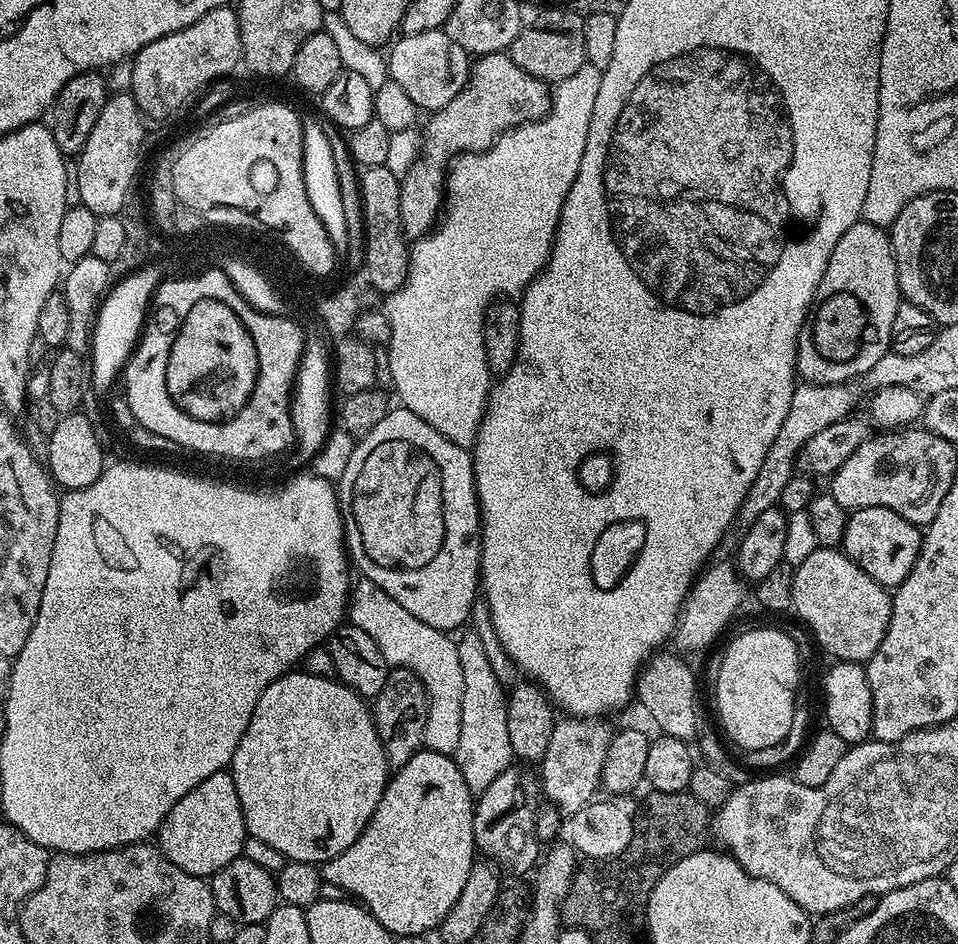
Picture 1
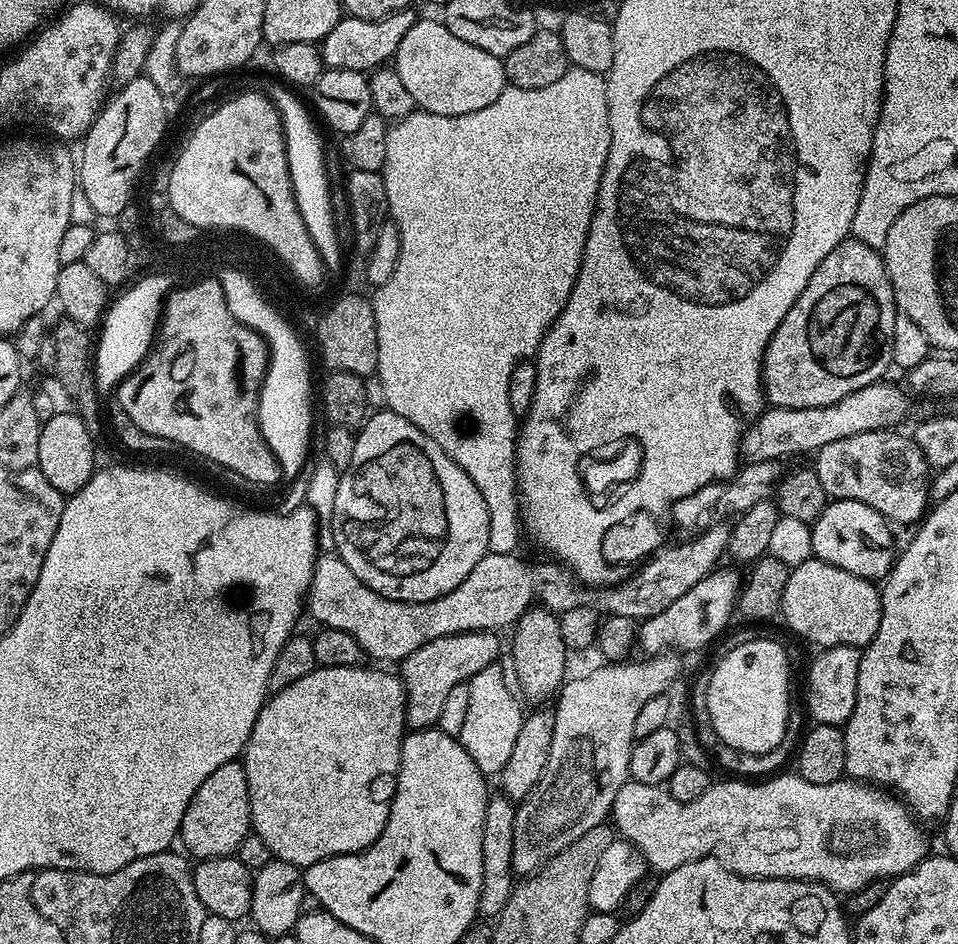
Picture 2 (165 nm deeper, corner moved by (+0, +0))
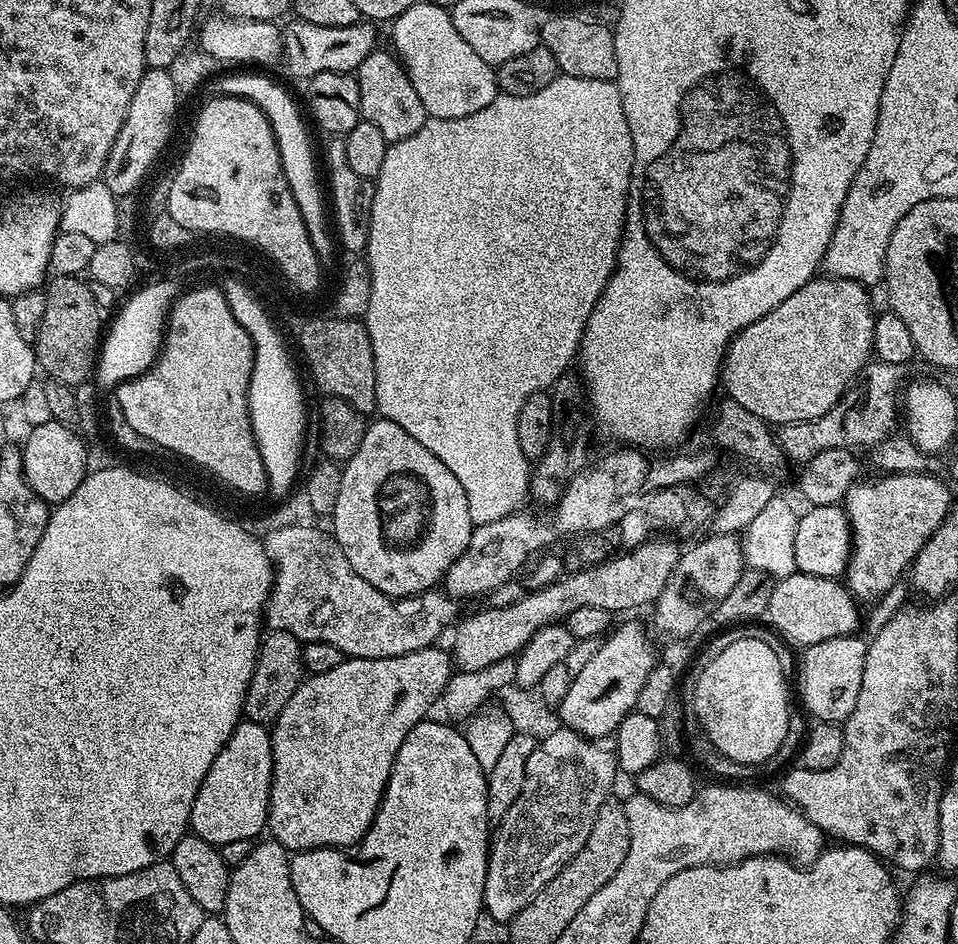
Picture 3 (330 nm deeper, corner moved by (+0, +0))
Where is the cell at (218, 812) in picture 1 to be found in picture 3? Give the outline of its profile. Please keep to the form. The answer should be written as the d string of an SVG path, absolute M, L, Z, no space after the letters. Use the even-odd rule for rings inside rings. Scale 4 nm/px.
M245 719L236 725L226 746L218 750L192 807L191 831L208 844L255 841L268 822L268 799L272 785L272 733L263 724Z

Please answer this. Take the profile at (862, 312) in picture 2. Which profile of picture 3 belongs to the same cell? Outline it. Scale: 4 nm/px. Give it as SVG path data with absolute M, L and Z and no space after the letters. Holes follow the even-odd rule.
M820 274L810 282L806 282L806 286L794 290L794 294L790 294L790 298L786 298L786 302L774 306L774 310L770 310L770 314L758 318L758 322L750 322L750 326L746 326L741 332L733 336L732 343L728 345L724 358L722 388L728 391L725 392L727 399L738 402L738 406L746 406L746 410L750 410L750 414L758 414L758 418L762 418L770 426L783 426L794 422L802 422L803 420L813 420L822 414L826 414L826 410L833 408L844 397L844 391L860 375L864 365L873 359L872 343L874 342L874 322L877 313L872 312L872 300L868 297L868 292L869 289L865 285L853 280L843 280L837 276Z

